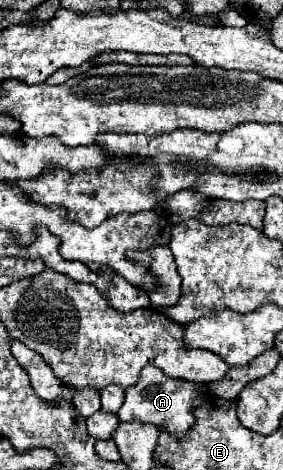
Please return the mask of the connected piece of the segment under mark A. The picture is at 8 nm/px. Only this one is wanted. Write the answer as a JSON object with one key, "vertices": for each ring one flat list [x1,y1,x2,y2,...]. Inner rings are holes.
{"vertices":[[148,365,142,371,142,377,136,385,126,389,126,401,118,411,120,421,144,421,144,423,154,423,158,427,166,427,172,435,182,437,194,423,192,409,202,405,210,397,208,387,202,383,192,383,192,381,178,381,166,377,160,369,154,365]]}

